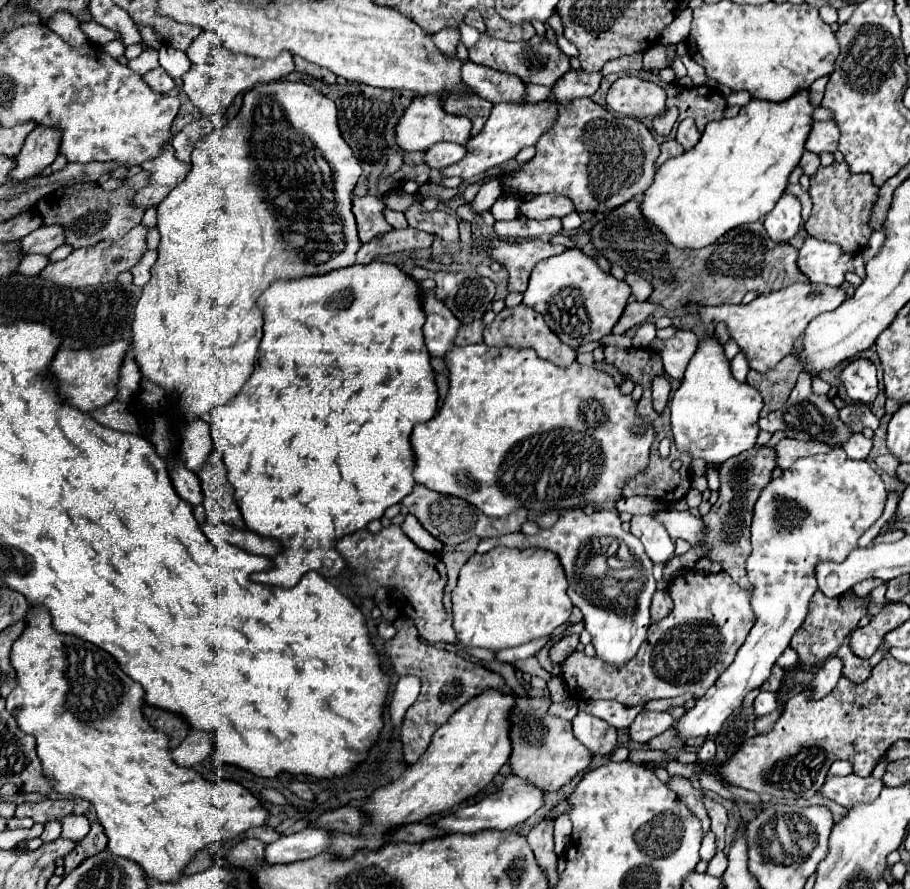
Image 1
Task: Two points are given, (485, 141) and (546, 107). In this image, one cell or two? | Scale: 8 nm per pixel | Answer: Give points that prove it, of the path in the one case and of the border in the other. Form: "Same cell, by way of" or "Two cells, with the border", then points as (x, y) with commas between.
Same cell, by way of (487, 147), (499, 141)

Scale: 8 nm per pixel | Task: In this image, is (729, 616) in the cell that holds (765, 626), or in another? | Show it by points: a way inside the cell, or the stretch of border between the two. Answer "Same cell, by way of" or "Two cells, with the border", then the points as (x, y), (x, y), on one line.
Two cells, with the border (724, 672), (734, 661), (736, 654), (741, 650), (750, 630), (755, 624), (755, 612), (751, 605), (752, 593), (750, 590)

